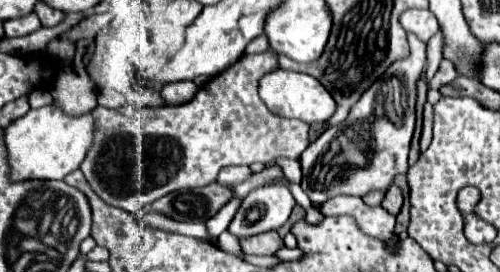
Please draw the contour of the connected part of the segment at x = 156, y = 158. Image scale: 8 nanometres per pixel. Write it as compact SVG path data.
M264 51L258 55L246 55L236 61L232 67L222 71L204 83L196 97L182 105L164 105L160 109L134 109L132 105L124 105L120 109L96 107L92 111L94 117L94 141L88 149L80 171L86 181L94 189L94 193L108 205L124 209L132 215L146 213L146 205L152 201L178 191L178 189L194 189L214 183L218 171L226 165L250 165L264 163L270 165L278 157L298 159L302 151L308 147L308 123L284 119L268 111L258 95L258 79L276 69L276 57L272 51Z

